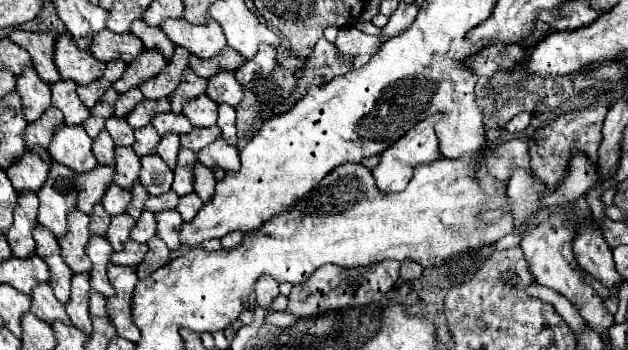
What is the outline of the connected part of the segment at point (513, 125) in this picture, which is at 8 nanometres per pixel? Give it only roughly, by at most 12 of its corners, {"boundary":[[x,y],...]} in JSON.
{"boundary":[[519,113],[505,125],[509,133],[519,135],[529,127],[531,115]]}

